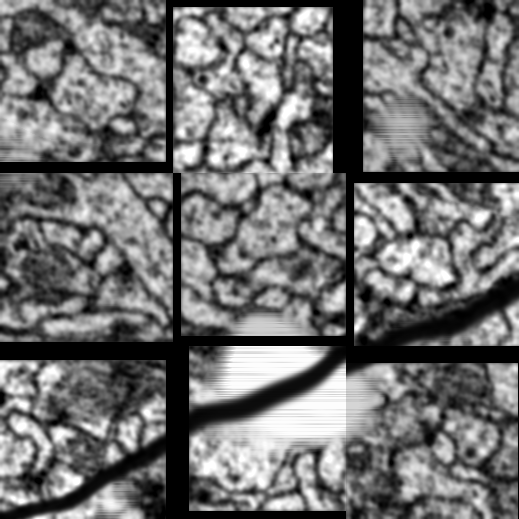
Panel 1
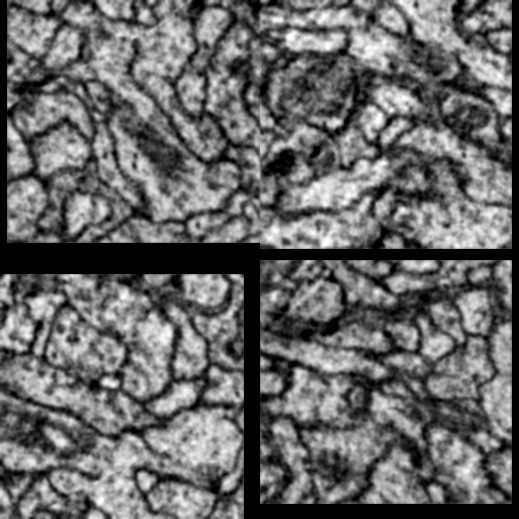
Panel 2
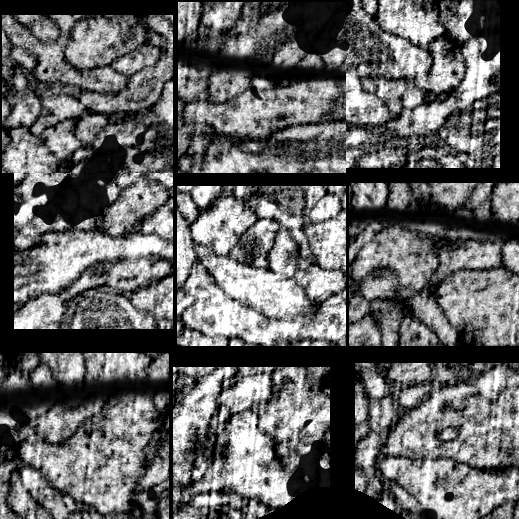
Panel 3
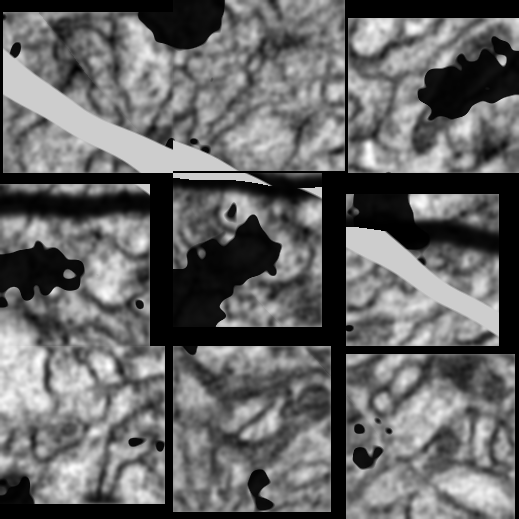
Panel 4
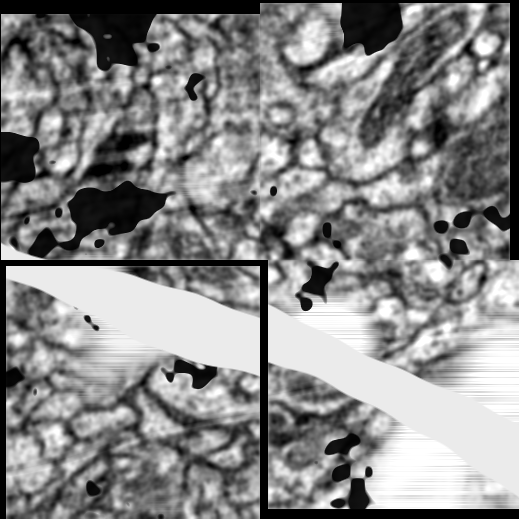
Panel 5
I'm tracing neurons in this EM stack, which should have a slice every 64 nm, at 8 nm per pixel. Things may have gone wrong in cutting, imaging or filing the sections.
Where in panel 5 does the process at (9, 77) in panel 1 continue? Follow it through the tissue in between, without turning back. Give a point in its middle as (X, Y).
(481, 95)

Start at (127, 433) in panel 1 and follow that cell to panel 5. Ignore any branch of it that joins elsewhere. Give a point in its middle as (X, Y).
(380, 425)

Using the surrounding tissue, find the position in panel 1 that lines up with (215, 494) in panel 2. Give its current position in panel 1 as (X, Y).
(238, 215)

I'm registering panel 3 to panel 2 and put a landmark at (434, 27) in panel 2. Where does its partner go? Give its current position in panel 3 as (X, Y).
(478, 86)

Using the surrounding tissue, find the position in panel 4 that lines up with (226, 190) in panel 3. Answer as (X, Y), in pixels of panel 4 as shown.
(422, 384)

